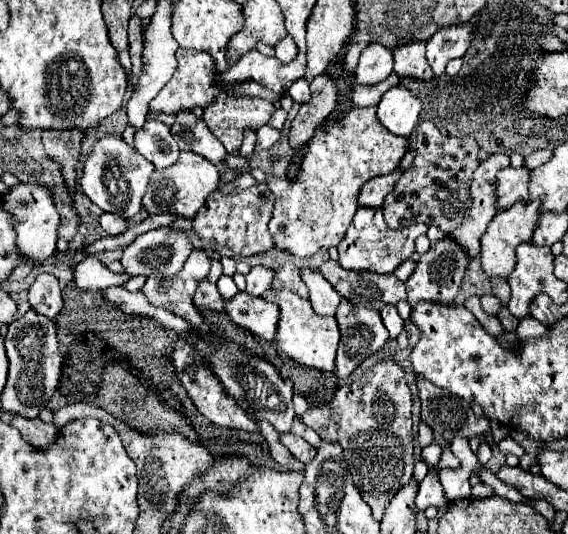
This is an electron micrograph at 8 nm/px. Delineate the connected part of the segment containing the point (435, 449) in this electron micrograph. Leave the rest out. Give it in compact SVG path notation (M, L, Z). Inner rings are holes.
M432 441L428 447L422 449L422 457L424 461L428 461L428 467L434 467L440 461L440 455L442 455L442 447L438 441Z

